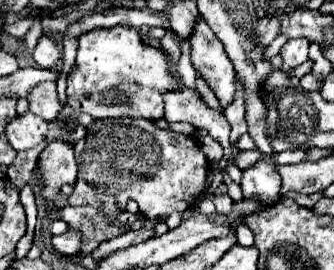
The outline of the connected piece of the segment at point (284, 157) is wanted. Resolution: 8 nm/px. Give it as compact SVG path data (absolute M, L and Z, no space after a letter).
M296 149L296 151L282 151L276 155L278 163L300 163L306 159L306 149Z

